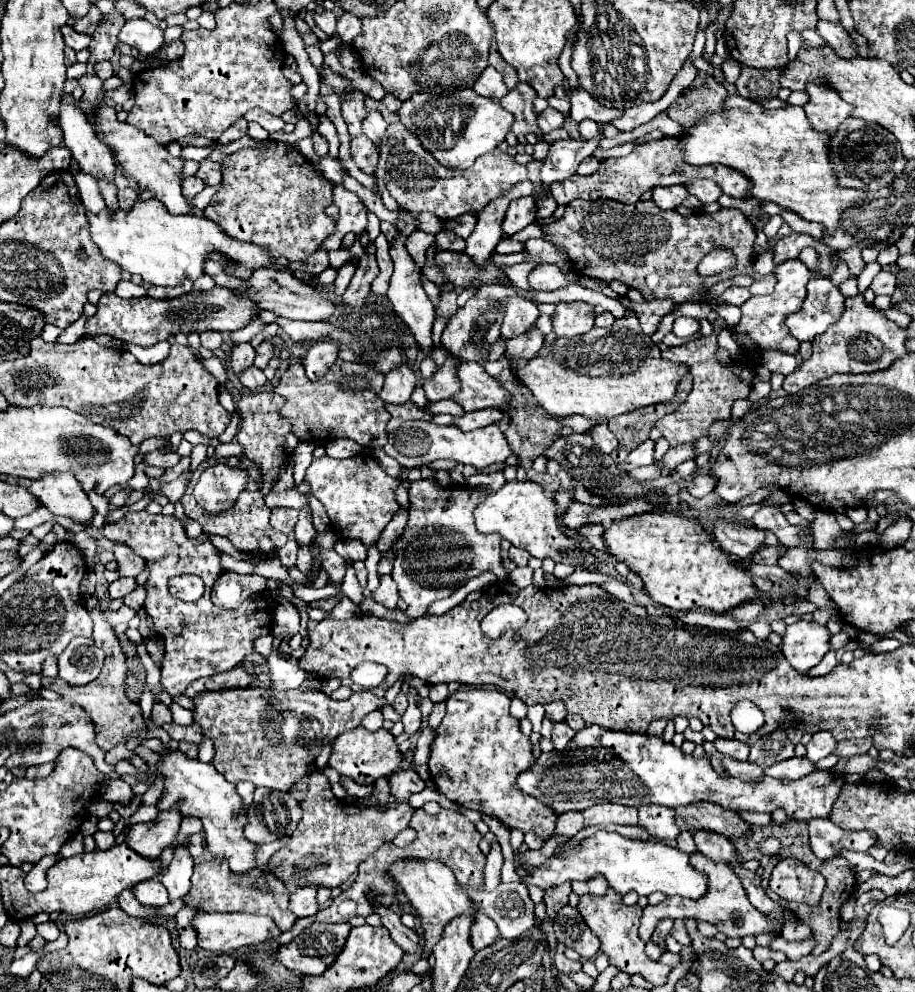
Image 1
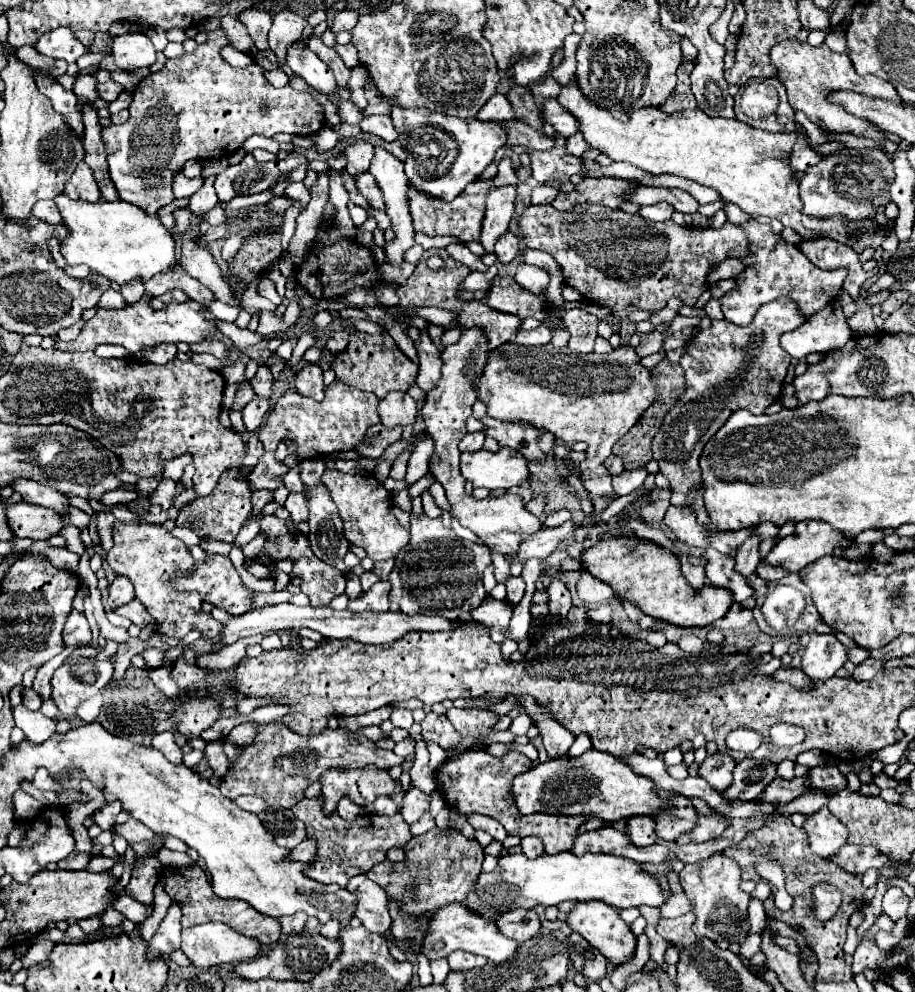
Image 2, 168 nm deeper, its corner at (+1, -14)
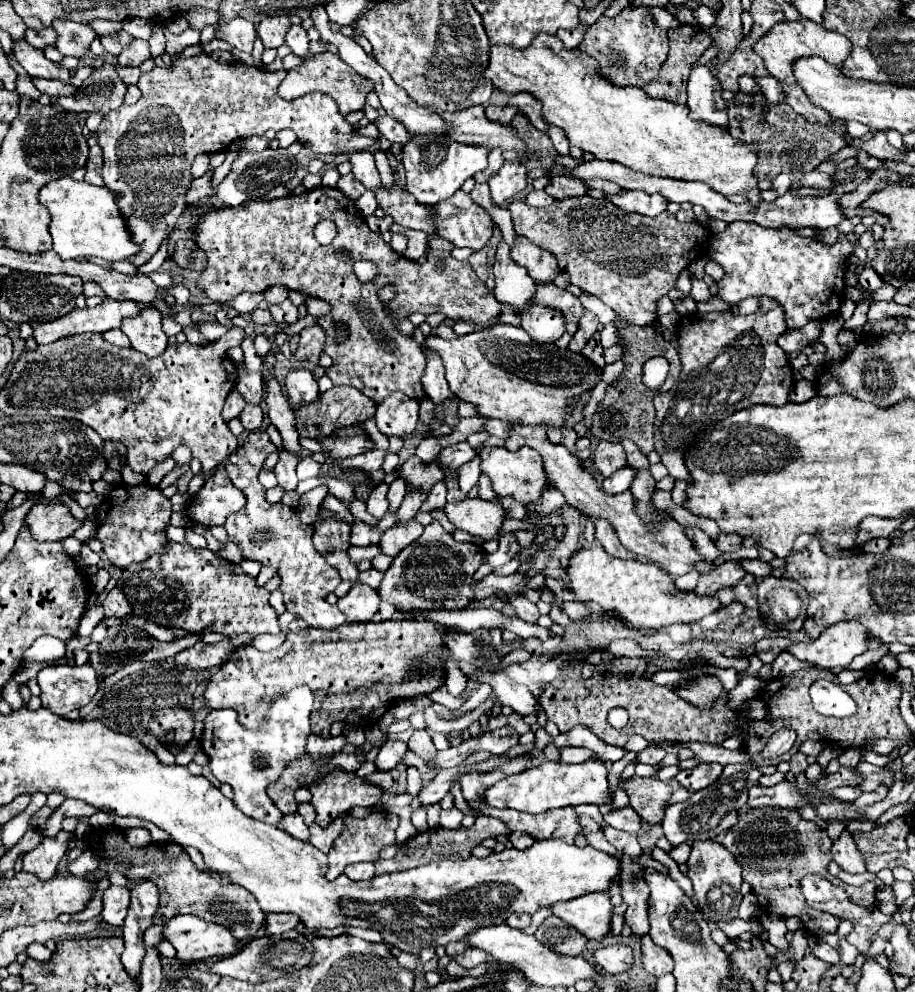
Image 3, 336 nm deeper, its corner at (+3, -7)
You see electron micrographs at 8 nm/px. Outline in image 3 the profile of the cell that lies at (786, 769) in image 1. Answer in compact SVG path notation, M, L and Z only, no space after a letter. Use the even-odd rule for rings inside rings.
M860 761L856 767L854 767L854 773L860 777L860 783L856 785L860 791L868 793L868 791L874 791L880 783L886 783L886 787L892 785L892 775L888 771L884 771L882 767L874 767L866 761Z

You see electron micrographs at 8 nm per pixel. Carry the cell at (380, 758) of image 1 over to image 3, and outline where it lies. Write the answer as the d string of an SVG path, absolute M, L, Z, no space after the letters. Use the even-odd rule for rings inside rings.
M334 769L318 783L310 785L312 805L316 809L316 823L326 827L350 807L372 807L380 801L384 789L358 777L352 771Z

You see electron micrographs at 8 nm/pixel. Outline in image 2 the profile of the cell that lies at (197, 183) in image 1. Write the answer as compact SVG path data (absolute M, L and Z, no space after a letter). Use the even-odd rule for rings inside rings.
M216 206L216 208L212 208L210 212L206 212L206 222L210 224L210 226L220 226L220 224L224 224L224 220L226 220L226 214L224 214L224 210L220 208L220 206Z

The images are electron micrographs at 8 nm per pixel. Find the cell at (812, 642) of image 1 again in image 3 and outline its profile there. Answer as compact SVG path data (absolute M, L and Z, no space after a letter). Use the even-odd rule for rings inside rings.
M836 623L808 643L794 643L788 651L800 661L814 663L822 669L848 667L852 659L866 651L866 629L860 623Z

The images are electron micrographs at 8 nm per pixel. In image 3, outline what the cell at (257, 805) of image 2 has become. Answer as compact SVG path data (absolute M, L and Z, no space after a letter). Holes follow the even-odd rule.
M302 689L282 695L266 715L266 725L258 731L246 731L238 723L238 713L234 709L214 709L206 717L202 749L210 757L212 775L234 789L232 801L244 815L270 825L276 825L282 817L282 813L266 795L266 787L280 777L280 767L276 767L276 763L282 763L284 769L292 759L304 755L306 737L310 735L312 701L314 697Z

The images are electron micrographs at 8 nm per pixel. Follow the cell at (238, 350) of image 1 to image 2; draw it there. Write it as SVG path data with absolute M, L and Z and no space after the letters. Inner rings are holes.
M246 384L246 386L242 386L238 392L236 392L236 398L234 398L234 408L236 410L242 410L250 400L254 398L254 390L252 390L252 386L250 384Z

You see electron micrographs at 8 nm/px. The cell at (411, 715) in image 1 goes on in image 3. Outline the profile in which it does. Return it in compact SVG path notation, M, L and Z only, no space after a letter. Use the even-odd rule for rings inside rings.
M386 741L380 751L378 751L378 757L376 757L376 767L384 767L384 769L390 769L390 767L396 767L396 763L400 761L400 757L404 755L404 751L408 749L408 745L404 741Z

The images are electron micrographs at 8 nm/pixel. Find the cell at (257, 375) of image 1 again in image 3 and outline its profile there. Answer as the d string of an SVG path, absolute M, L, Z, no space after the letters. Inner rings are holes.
M246 405L244 411L240 413L240 421L242 421L242 425L244 425L246 431L260 429L262 419L264 419L264 413L262 413L260 405Z

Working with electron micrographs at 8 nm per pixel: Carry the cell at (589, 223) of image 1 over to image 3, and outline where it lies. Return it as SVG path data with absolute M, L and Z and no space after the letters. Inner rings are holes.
M590 195L554 201L550 207L544 209L534 209L524 201L512 201L508 209L512 213L514 231L518 237L526 237L528 241L534 241L534 245L538 245L540 249L548 249L556 257L558 267L570 275L572 285L598 297L632 325L648 325L650 321L654 321L656 301L670 289L676 289L678 275L696 257L700 257L700 253L706 251L710 239L710 231L698 221L680 223L674 215L666 211L658 217L626 213L622 209L616 209L616 205L612 205L610 201L600 201Z

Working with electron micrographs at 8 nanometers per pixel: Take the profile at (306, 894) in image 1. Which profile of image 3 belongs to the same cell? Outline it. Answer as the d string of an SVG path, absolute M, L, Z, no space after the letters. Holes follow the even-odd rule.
M272 913L266 917L266 933L278 935L288 929L294 929L298 923L300 923L300 919L292 913Z

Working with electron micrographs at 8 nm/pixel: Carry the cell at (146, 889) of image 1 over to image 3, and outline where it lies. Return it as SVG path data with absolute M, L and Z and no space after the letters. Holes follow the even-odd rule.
M110 885L104 891L102 901L104 901L102 919L110 925L122 925L122 921L126 917L126 911L128 911L128 905L130 905L130 891L126 887Z

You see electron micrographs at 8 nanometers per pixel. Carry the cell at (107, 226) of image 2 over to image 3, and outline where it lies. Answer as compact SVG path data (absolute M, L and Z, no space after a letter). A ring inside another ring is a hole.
M70 177L50 181L40 189L40 203L46 205L52 215L52 223L50 223L50 235L54 241L52 249L60 255L60 259L68 261L80 255L88 255L88 257L100 257L106 261L126 261L138 253L140 247L136 247L136 243L132 241L128 223L124 221L120 207L118 207L118 199L120 195L112 193L108 187L94 187L86 181L74 181Z

